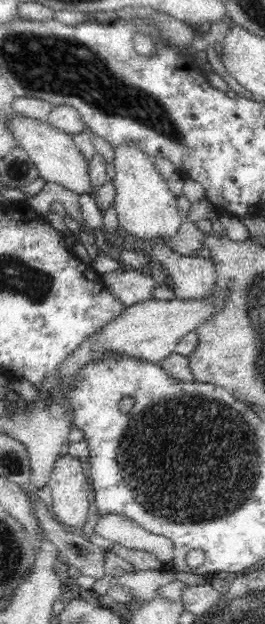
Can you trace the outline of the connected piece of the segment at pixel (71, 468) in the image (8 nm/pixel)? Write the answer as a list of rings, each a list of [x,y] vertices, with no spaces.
[[[67,453],[56,460],[47,482],[52,494],[51,509],[55,519],[72,531],[80,532],[90,516],[89,478],[82,473],[80,460]]]

